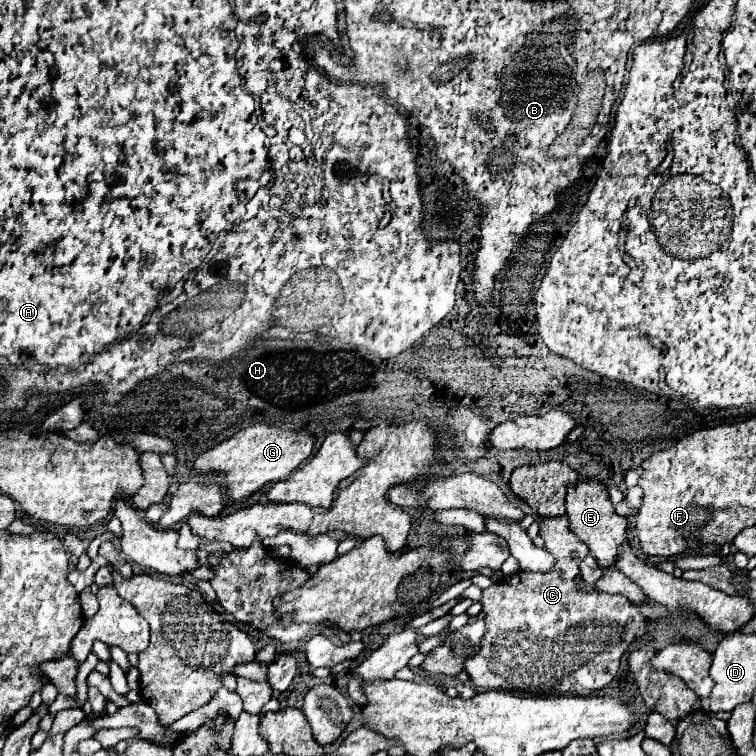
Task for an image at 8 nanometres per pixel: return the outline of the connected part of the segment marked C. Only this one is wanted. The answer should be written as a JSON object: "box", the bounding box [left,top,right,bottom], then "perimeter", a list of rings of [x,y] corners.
{"box":[464,515,650,695],"perimeter":[[[566,515],[544,519],[540,523],[540,537],[544,539],[544,549],[554,555],[556,563],[546,573],[518,571],[504,577],[482,591],[482,611],[486,621],[484,639],[480,651],[464,663],[472,685],[502,691],[524,691],[530,695],[592,695],[594,691],[606,687],[618,673],[620,659],[628,645],[650,633],[650,621],[644,617],[636,605],[632,605],[624,595],[610,595],[594,589],[594,585],[576,583],[578,565],[588,555],[588,547],[570,529]]]}

